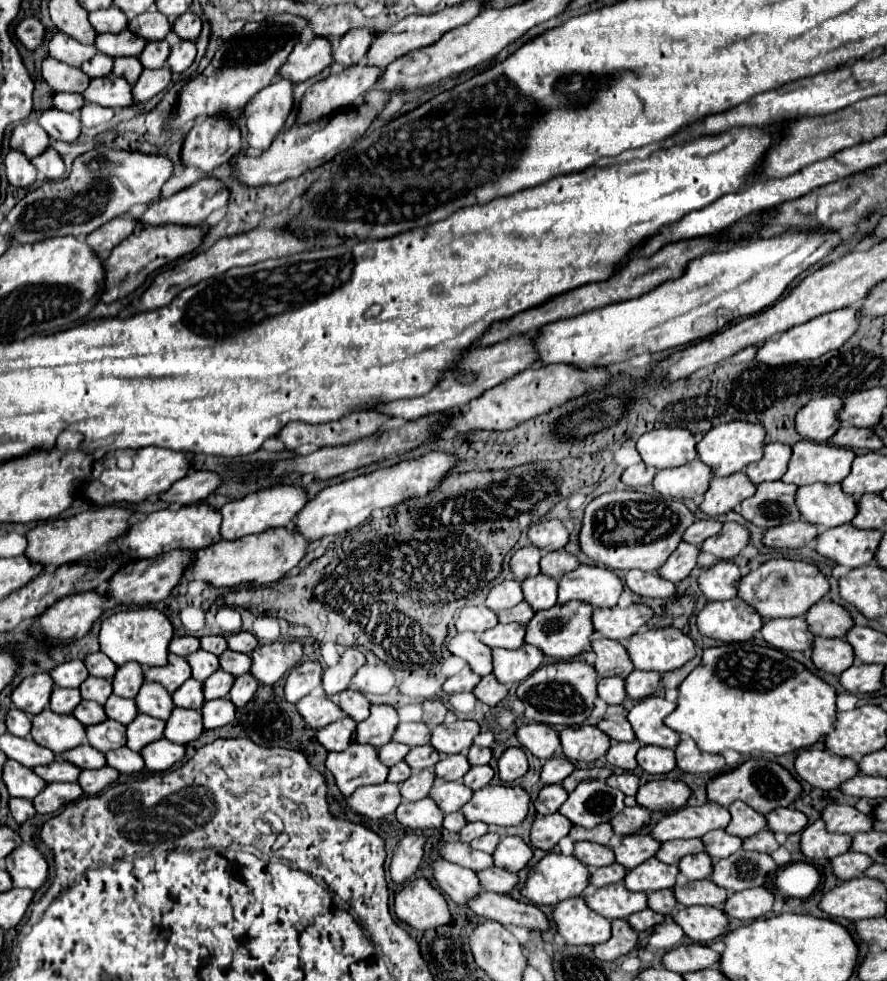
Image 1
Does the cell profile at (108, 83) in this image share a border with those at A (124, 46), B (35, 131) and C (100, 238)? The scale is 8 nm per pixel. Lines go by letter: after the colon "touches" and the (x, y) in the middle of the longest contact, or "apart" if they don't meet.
A: apart
B: apart
C: apart

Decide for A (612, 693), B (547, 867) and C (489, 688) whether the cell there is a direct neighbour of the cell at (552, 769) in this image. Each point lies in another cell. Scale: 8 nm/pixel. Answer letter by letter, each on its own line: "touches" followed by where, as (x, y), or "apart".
A: apart
B: apart
C: apart

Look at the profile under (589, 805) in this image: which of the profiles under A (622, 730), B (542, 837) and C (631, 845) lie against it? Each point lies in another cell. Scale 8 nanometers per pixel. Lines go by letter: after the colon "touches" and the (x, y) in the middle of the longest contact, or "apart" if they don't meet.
A: apart
B: touches (566, 817)
C: apart

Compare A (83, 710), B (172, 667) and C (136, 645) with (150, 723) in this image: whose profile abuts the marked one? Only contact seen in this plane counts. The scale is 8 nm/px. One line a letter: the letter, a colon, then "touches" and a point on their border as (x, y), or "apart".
A: apart
B: apart
C: apart

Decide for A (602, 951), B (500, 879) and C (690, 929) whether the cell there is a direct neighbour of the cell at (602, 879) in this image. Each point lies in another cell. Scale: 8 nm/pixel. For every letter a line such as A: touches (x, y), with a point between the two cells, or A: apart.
A: apart
B: apart
C: apart

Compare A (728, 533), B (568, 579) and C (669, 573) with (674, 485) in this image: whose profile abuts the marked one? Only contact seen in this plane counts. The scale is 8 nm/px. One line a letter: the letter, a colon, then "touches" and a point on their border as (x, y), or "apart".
A: apart
B: apart
C: apart

